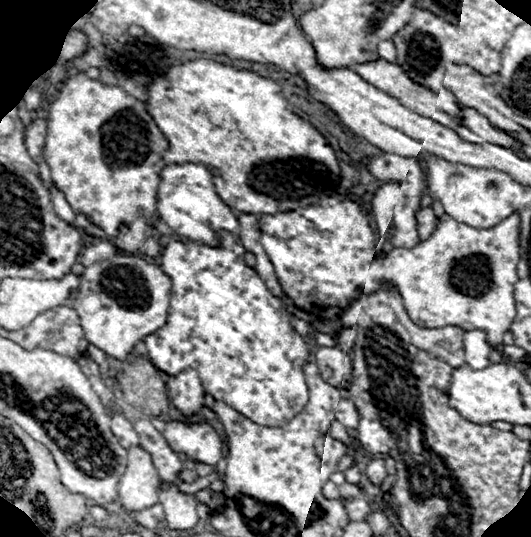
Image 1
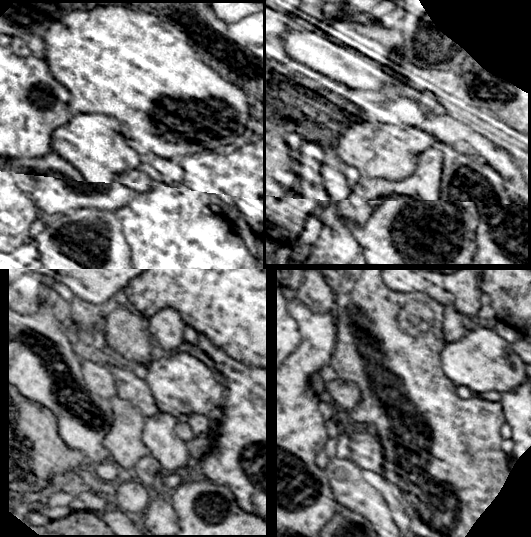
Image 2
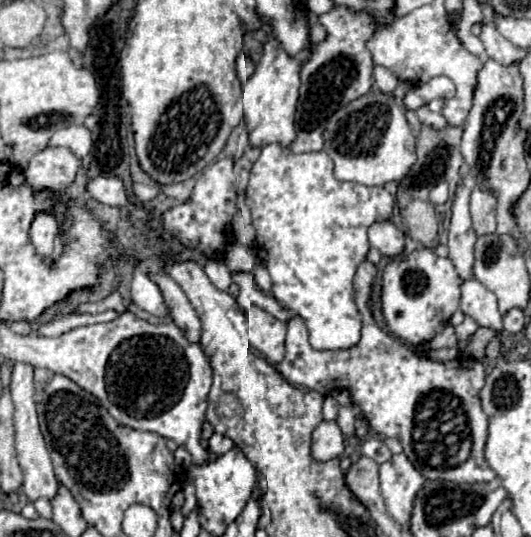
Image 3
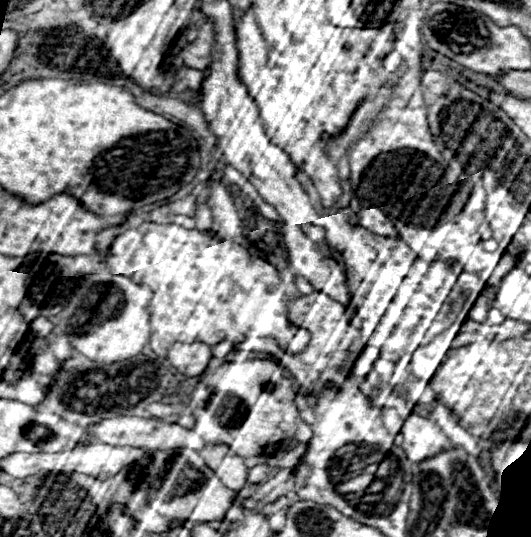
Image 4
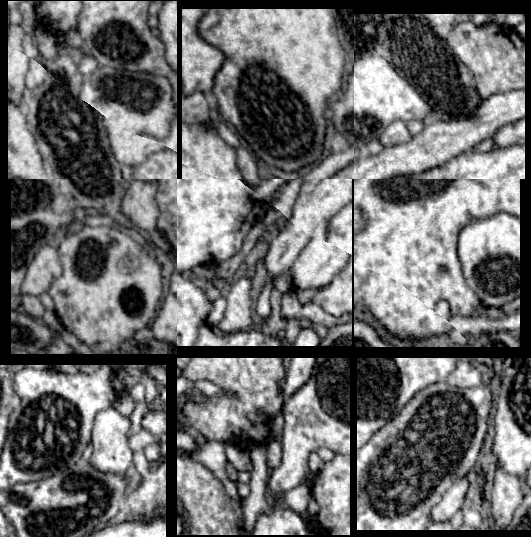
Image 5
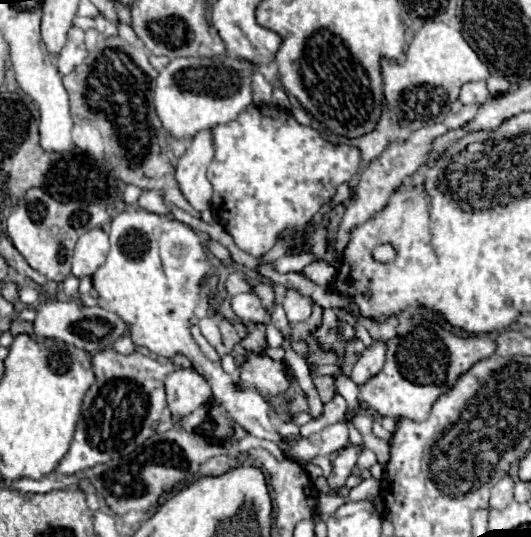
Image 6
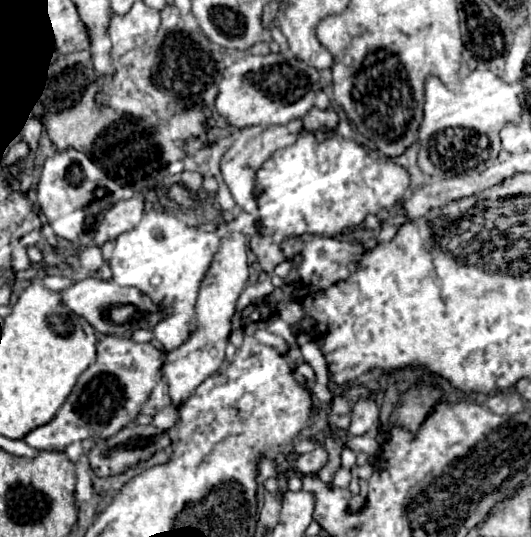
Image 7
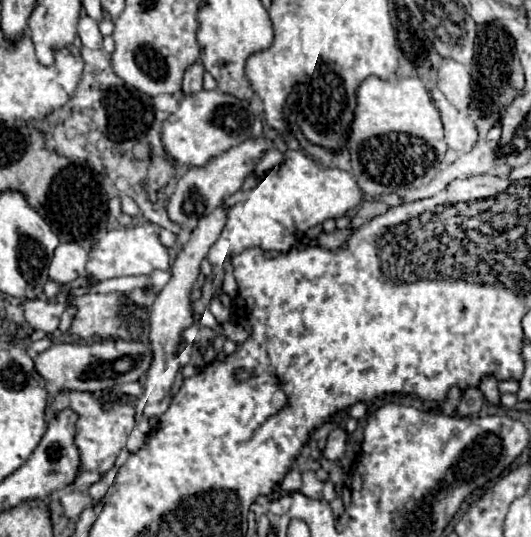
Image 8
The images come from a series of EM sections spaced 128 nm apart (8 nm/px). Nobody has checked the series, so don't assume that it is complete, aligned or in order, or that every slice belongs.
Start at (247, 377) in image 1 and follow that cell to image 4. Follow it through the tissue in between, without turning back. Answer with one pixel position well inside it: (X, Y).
(210, 284)

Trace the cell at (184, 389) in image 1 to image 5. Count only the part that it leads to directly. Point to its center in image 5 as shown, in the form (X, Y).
(139, 204)

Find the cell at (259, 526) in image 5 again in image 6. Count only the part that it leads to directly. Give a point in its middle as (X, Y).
(353, 532)

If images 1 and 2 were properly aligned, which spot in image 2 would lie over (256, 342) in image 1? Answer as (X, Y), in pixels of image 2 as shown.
(239, 288)

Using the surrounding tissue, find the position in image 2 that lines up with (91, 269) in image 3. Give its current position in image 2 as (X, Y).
(342, 118)

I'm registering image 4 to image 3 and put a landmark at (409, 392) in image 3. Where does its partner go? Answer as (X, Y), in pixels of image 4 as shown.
(342, 434)

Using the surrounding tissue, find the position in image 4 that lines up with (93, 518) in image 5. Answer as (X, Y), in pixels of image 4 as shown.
(461, 465)

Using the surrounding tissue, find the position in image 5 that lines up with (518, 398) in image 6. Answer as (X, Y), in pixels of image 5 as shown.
(456, 424)

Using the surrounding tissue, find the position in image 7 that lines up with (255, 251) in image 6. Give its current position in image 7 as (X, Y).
(276, 263)

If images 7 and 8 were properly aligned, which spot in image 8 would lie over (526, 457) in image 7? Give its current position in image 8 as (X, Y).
(500, 462)

